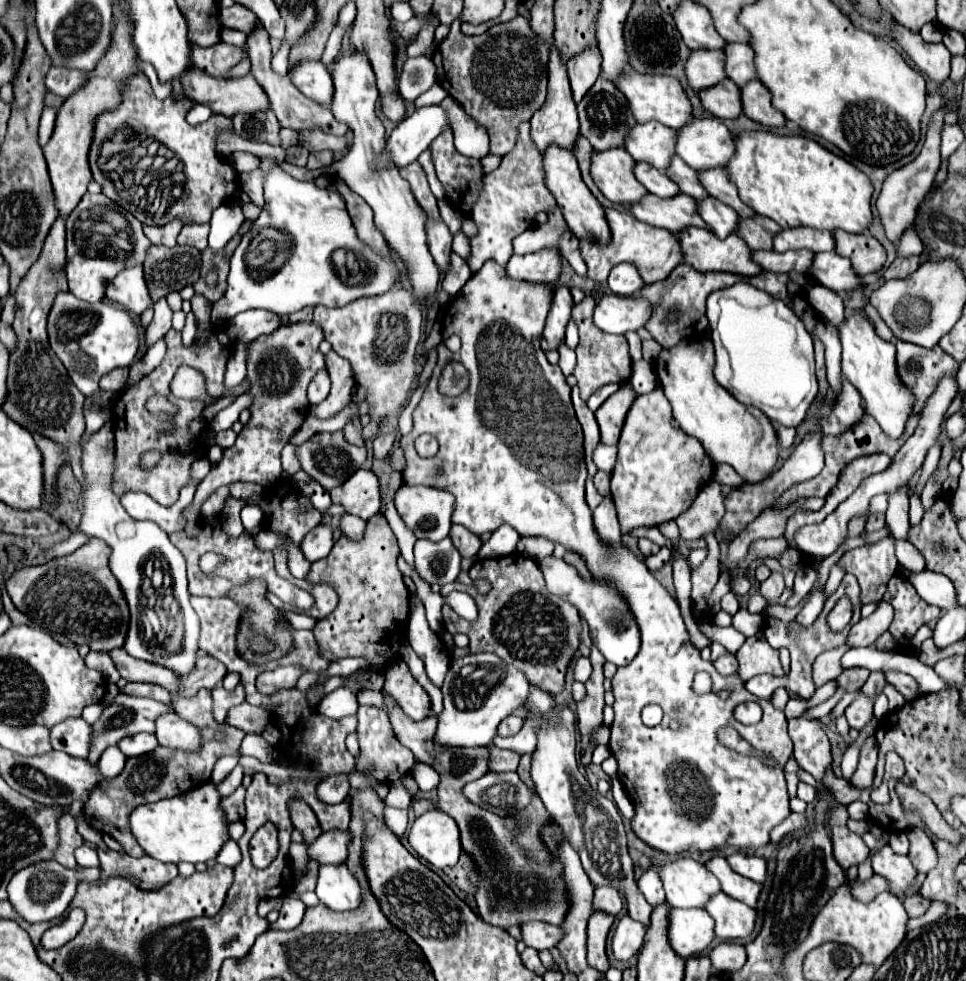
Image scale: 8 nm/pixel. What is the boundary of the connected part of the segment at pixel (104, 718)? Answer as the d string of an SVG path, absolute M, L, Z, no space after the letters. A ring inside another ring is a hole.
M118 693L114 697L112 703L108 703L100 715L100 719L92 725L92 745L90 745L90 753L88 753L88 763L96 765L102 751L110 745L116 745L120 739L124 739L126 735L136 735L136 733L154 733L154 719L162 713L168 713L172 707L170 705L162 705L154 699L144 699L144 697L130 697L130 695L122 695Z

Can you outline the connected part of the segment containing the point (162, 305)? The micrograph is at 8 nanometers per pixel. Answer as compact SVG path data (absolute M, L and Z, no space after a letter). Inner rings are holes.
M162 297L154 305L154 319L148 325L148 329L146 329L146 343L148 343L148 347L152 343L156 343L160 337L164 337L170 327L172 327L172 309L170 309L168 301Z

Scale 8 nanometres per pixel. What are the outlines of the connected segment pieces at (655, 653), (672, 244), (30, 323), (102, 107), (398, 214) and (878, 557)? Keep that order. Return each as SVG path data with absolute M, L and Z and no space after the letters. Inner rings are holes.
M486 261L486 265L474 273L468 283L448 301L442 321L442 337L446 339L450 335L458 335L462 339L462 347L458 353L452 353L444 341L438 345L438 363L418 407L414 409L414 429L400 439L408 463L408 467L402 471L404 483L450 491L456 497L452 523L464 525L474 535L492 533L506 523L514 527L520 537L546 537L552 543L562 543L568 551L578 553L586 561L586 567L594 579L604 581L620 593L638 623L642 645L634 661L626 667L618 667L612 679L616 717L610 725L612 735L608 747L618 759L618 779L636 807L636 815L632 819L634 833L650 847L668 855L696 849L708 851L724 845L758 849L770 841L770 829L790 815L784 765L792 757L794 745L788 735L786 715L782 709L772 705L772 699L752 695L744 687L744 681L738 673L722 677L712 663L704 661L700 651L690 643L676 599L652 577L646 565L624 543L606 543L598 537L592 521L592 509L588 507L584 495L584 481L588 477L584 461L584 435L570 401L570 385L566 383L562 369L558 365L550 365L540 349L540 337L550 309L550 293L552 289L546 289L546 285L526 285L526 281L514 281L506 277L504 267L500 267L496 261ZM452 361L462 363L470 375L468 389L456 397L442 395L438 391L442 369ZM422 433L434 435L440 443L440 451L432 459L420 459L416 455L414 441ZM436 469L442 469L440 477L434 475ZM698 671L706 671L712 677L710 693L698 695L692 689L694 675ZM722 689L732 689L732 695L728 699L720 699L718 693ZM748 699L756 699L764 711L762 719L754 725L744 725L734 717L734 707L746 703ZM648 703L658 703L664 709L664 719L656 727L646 727L640 719L640 711ZM672 717L682 721L680 731L672 731L668 727ZM720 727L734 727L740 737L744 737L762 757L742 755L722 745L718 741ZM764 759L774 761L774 767L770 767Z
M614 207L606 209L606 221L610 227L610 241L608 243L580 239L580 253L582 253L582 259L588 267L588 277L592 281L606 283L606 277L614 265L632 263L632 265L636 265L644 283L654 283L654 281L664 279L674 269L674 265L680 263L680 259L682 259L680 245L678 245L676 235L672 235L670 231L642 223L642 221L634 219L630 213L626 213L622 209L614 209Z
M56 219L56 225L50 229L44 249L38 257L38 261L30 267L30 271L20 281L18 289L14 291L16 299L16 313L12 329L18 337L16 349L10 353L10 365L8 365L8 395L2 403L2 411L14 419L18 425L28 429L30 433L38 433L42 437L48 437L64 447L68 447L68 453L72 455L72 471L74 477L81 485L84 485L84 471L82 471L82 447L78 445L78 439L84 431L84 401L86 395L72 383L66 367L58 359L58 355L52 351L48 343L48 313L54 305L54 299L60 291L64 291L64 265L66 265L66 243L64 243L64 221Z
M114 21L114 45L110 45L110 53L102 57L98 69L88 73L90 75L88 85L84 85L78 93L72 93L58 109L56 129L50 141L44 145L44 157L48 163L48 173L54 189L54 205L62 219L68 219L72 209L86 193L88 183L92 181L92 173L88 167L88 149L90 149L94 117L118 105L120 91L126 77L138 73L138 67L134 65L134 57L136 57L134 45L130 45L130 37L126 37L126 25L118 25L118 21Z
M348 51L340 53L340 57L328 65L328 71L332 75L334 83L334 99L330 105L332 115L340 121L346 123L352 133L354 133L354 143L350 145L348 153L338 161L336 165L322 168L322 174L326 173L334 177L340 177L346 181L346 185L358 193L374 211L374 221L378 229L382 231L384 239L388 245L400 255L408 269L410 283L414 287L414 295L418 299L428 297L430 293L436 291L438 287L438 277L440 271L430 257L428 245L426 245L426 233L424 233L424 217L422 211L412 195L410 185L400 177L396 165L382 165L382 153L386 149L386 131L382 121L376 117L376 99L378 99L378 89L376 89L376 79L372 65L362 51Z
M880 539L870 547L852 549L844 553L838 563L844 567L846 573L854 573L858 579L862 603L878 601L884 593L884 585L898 571L892 539Z

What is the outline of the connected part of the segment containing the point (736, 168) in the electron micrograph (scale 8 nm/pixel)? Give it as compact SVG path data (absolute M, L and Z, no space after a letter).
M742 131L734 139L734 155L726 163L728 179L738 187L740 199L758 215L774 219L780 227L814 227L814 229L844 229L848 233L864 233L872 223L870 179L846 159L830 153L814 139L800 135L776 135L770 131Z

